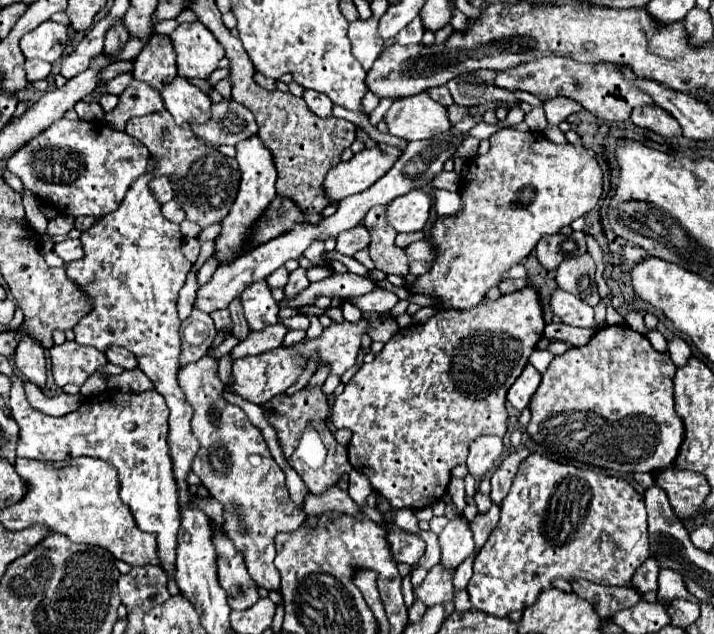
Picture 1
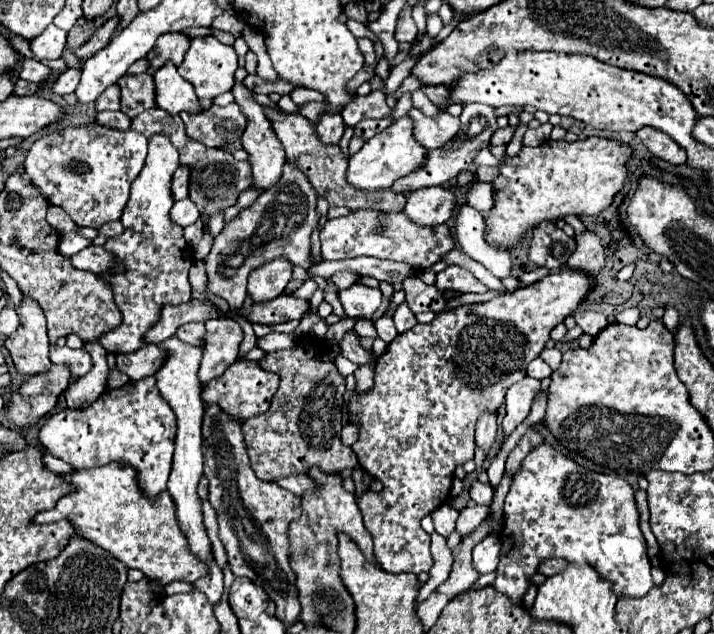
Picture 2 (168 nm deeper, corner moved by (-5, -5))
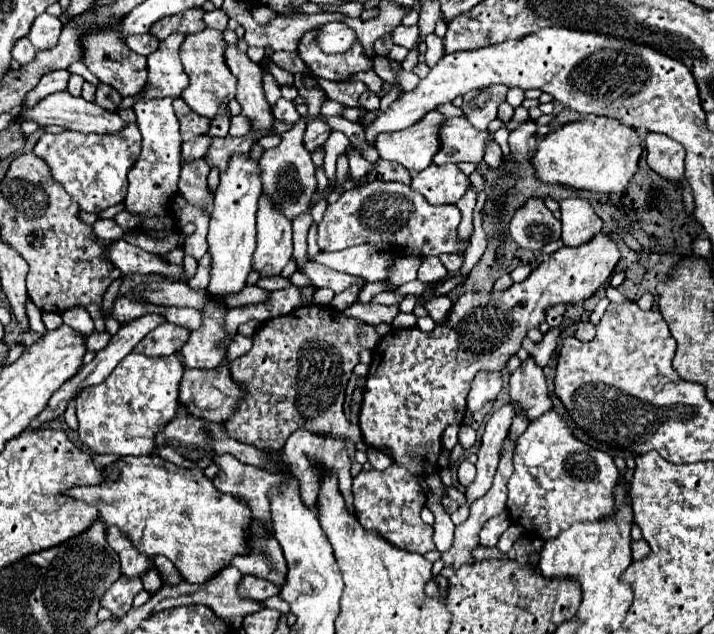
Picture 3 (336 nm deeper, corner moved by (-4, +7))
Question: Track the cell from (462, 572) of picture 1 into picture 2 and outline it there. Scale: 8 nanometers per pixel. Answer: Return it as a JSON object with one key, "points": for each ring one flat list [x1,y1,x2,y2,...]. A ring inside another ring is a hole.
{"points":[[486,536,472,550,472,566,474,566,474,570,478,574,494,572,496,566,498,566,498,552,500,552,498,536]]}

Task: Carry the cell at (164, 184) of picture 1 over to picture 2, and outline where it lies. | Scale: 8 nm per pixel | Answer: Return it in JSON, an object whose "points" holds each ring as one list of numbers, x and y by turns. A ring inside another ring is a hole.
{"points":[[178,168,172,178,172,196,174,200,182,200,188,196,188,172,186,168]]}

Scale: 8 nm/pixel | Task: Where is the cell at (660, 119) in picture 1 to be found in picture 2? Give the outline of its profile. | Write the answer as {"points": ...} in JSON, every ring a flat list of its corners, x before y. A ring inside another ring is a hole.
{"points":[[644,126,636,132,636,136,644,142,644,146,654,156,660,156,672,164,684,164,686,162,686,150,682,150,682,146,676,140,672,140,666,132,656,130,652,126]]}

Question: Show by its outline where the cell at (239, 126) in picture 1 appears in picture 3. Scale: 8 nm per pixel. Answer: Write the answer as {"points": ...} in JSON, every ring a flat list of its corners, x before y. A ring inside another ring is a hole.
{"points":[[175,98,173,106,175,106,175,116,181,124,179,132,183,140,193,140,205,134,205,130,209,130,209,120,205,120,203,116,197,116,181,98]]}

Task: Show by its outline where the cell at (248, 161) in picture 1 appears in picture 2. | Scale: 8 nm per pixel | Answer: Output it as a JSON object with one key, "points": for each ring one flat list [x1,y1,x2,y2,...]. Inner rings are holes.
{"points":[[238,82,238,84,234,84,232,92,234,92,234,98,236,98,236,102,240,104,242,112,244,112,246,118,248,118,248,126,246,126,244,136,242,136,242,146,244,146,244,150,248,152,248,162,250,162,250,166,252,166,252,180,254,180,252,186,254,186,258,192,264,192,264,190,272,188,274,184,278,184,278,178,282,176,282,168,284,168,284,164,286,164,284,148,282,148,280,140,274,136,274,130,272,130,270,122,266,120,266,116,264,116,264,112,262,112,262,106,252,100,250,90,248,90,242,82]]}

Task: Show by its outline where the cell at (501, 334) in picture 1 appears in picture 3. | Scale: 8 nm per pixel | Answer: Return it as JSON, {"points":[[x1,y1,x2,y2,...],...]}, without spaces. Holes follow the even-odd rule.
{"points":[[599,232,581,246,559,248,525,282,513,284,505,292,463,294,453,304,449,320,429,334,413,326,405,330,393,328,381,338,377,348,373,348,359,428,369,446,385,446,393,452,393,464,383,472,369,470,353,478,355,516,367,530,377,530,401,550,415,554,435,550,433,526,419,518,427,500,419,478,437,472,441,434,449,424,461,424,473,376,481,368,505,368,509,356,521,348,527,330,537,328,545,320,547,306,591,298,609,280,619,258,619,246]]}

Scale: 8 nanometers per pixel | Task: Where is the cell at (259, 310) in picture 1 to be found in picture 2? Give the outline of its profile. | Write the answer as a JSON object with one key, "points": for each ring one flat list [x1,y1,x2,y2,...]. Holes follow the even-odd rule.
{"points":[[286,258,258,266,248,278,248,296,254,304,278,298,292,278,292,264]]}

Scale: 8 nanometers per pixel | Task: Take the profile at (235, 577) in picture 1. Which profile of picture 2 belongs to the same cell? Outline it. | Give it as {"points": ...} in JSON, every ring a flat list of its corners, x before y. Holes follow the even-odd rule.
{"points":[[240,576,240,578,234,578,230,586,228,602,230,602,232,612,238,618,256,618,266,610,268,594,252,580]]}

